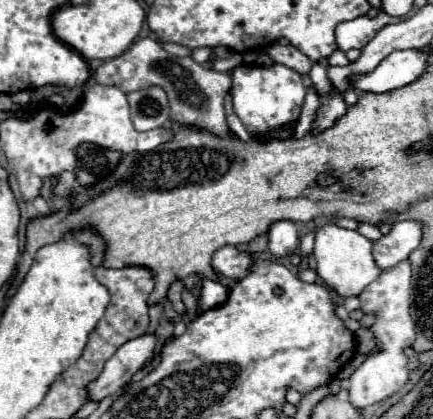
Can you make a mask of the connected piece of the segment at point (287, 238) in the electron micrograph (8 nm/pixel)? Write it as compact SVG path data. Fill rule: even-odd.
M276 221L268 227L266 235L272 257L292 255L298 247L298 225L294 221Z

